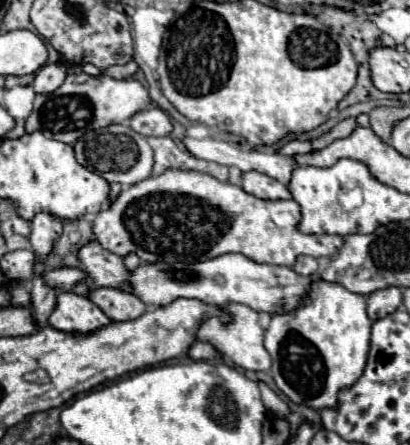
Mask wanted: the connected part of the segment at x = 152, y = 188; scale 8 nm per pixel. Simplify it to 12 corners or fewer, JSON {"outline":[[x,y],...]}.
{"outline":[[203,172],[121,190],[95,240],[143,262],[237,252],[291,266],[339,236],[301,234],[293,200]]}

